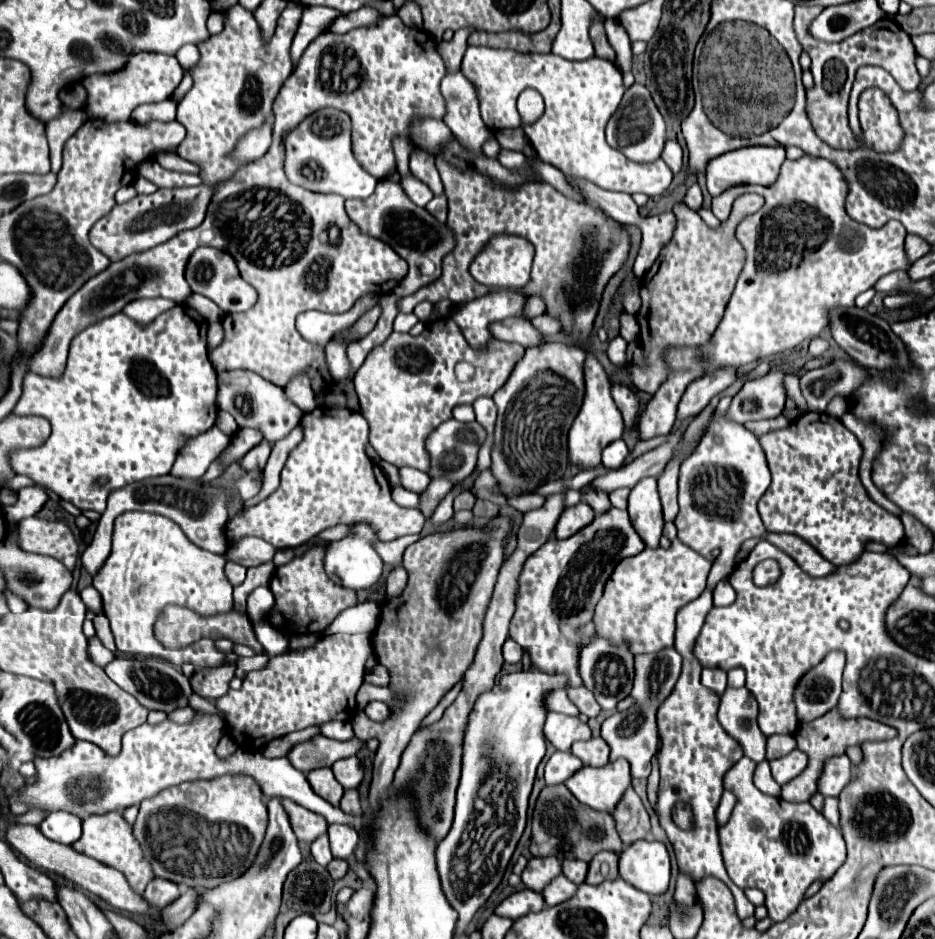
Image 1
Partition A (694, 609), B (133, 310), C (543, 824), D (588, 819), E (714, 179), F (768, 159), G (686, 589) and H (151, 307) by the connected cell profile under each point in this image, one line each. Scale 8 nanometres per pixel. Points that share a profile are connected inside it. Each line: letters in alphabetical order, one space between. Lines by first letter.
A
B H
C D
E F
G

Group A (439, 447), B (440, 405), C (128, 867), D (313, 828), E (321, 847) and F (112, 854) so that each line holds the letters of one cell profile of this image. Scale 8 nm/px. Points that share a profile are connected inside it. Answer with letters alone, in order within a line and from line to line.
A
B
C F
D
E

